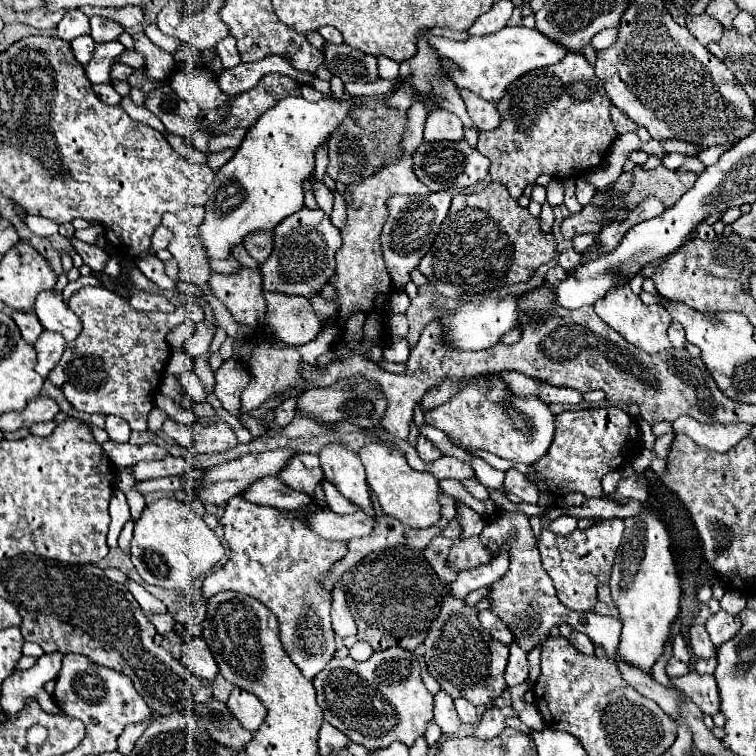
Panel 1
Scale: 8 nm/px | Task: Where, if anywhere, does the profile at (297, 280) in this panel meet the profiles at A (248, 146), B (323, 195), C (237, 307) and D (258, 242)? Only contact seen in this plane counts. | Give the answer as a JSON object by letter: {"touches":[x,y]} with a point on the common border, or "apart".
{"A":{"touches":[288,216]},"B":{"touches":[323,211]},"C":{"touches":[261,277]},"D":{"touches":[272,248]}}

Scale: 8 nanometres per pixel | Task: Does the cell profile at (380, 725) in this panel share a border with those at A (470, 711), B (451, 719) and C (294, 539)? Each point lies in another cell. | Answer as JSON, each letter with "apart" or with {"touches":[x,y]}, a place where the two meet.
{"A":"apart","B":{"touches":[433,707]},"C":{"touches":[323,667]}}

